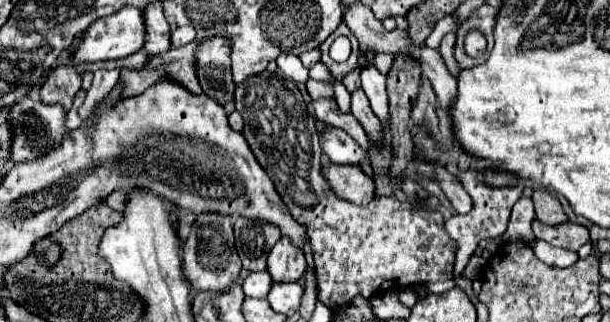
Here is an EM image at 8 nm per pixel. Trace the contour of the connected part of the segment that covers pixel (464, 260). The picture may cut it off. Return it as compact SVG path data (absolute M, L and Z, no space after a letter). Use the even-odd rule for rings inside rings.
M467 171L461 175L461 183L465 187L465 191L471 195L473 199L473 211L467 215L457 215L457 223L451 223L451 219L445 221L445 229L449 233L449 237L453 241L457 241L457 251L455 251L455 279L461 279L465 265L469 263L469 257L473 255L473 251L477 249L479 241L483 239L501 237L507 229L507 221L509 221L509 213L513 209L513 205L519 201L521 193L519 187L505 187L505 189L491 189L487 185L483 185L483 179L479 175L475 175L473 171Z

